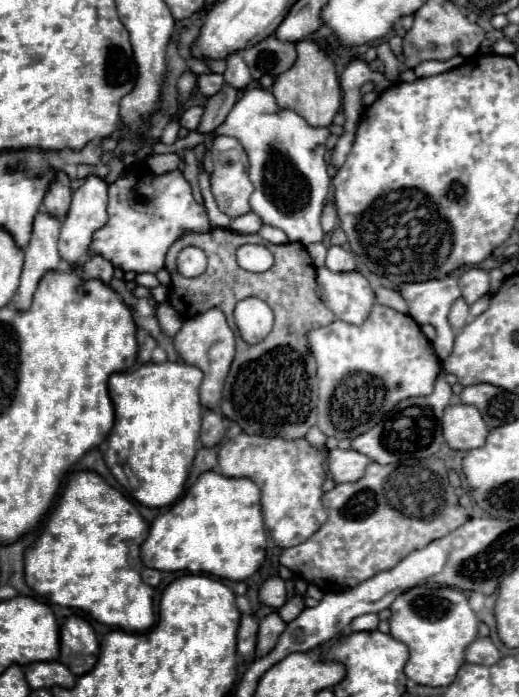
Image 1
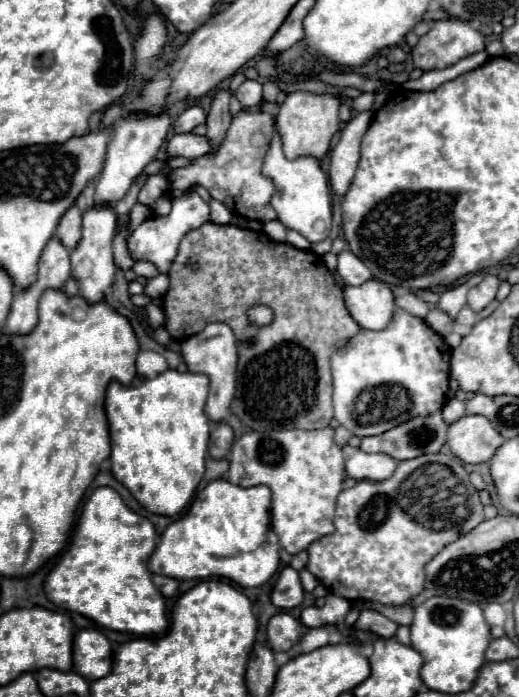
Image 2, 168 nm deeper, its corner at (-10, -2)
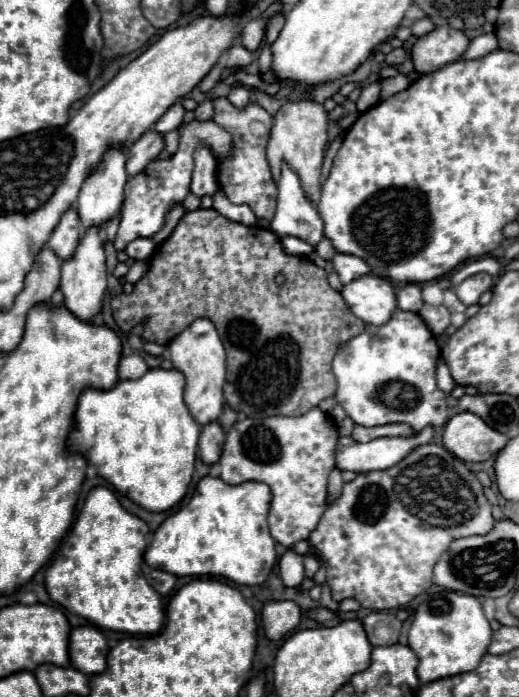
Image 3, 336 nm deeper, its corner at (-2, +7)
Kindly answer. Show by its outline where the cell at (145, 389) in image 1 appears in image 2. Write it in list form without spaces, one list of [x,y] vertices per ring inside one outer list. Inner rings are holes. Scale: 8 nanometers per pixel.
[[[166,370],[156,378],[144,378],[138,384],[122,386],[110,382],[104,398],[104,412],[110,432],[110,462],[112,474],[122,482],[130,494],[148,510],[162,516],[180,514],[194,498],[194,492],[204,476],[204,460],[208,450],[210,422],[204,414],[204,404],[208,396],[208,378],[204,374]]]

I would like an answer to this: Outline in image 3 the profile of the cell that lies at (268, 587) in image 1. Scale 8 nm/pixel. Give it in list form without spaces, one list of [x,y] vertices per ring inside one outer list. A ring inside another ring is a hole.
[[[286,551],[280,561],[278,561],[278,567],[280,567],[280,577],[282,577],[282,583],[284,587],[298,587],[304,579],[304,567],[302,567],[302,555],[296,555],[294,551]]]

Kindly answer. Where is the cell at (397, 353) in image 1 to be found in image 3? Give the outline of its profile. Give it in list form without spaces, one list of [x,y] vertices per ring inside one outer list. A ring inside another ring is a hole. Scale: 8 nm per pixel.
[[[396,309],[388,323],[384,325],[366,325],[364,333],[352,337],[336,351],[332,359],[332,373],[336,377],[334,401],[340,405],[346,415],[364,427],[386,425],[386,423],[408,423],[414,431],[420,431],[426,425],[442,427],[448,419],[448,401],[436,385],[436,363],[440,357],[440,347],[434,333],[422,321],[418,313]]]

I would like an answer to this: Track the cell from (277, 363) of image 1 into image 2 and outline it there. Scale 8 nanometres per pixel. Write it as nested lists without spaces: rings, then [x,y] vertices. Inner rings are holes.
[[[204,222],[200,228],[190,230],[178,248],[178,256],[168,272],[170,278],[170,288],[162,298],[162,310],[166,316],[164,328],[168,330],[168,334],[174,340],[186,340],[192,334],[198,334],[200,330],[204,330],[206,324],[210,322],[224,322],[232,328],[234,336],[236,336],[236,346],[238,346],[238,386],[236,386],[236,398],[232,404],[232,412],[252,430],[290,430],[290,428],[302,428],[302,430],[316,430],[316,428],[326,428],[332,420],[332,374],[330,374],[330,356],[334,350],[342,348],[352,336],[358,334],[360,326],[356,324],[356,320],[350,316],[344,298],[342,298],[342,288],[334,282],[334,276],[330,274],[330,270],[326,268],[326,264],[322,262],[322,256],[308,252],[308,250],[298,250],[290,244],[282,244],[282,242],[274,242],[272,238],[268,238],[264,232],[254,232],[248,228],[240,228],[234,224],[214,224],[214,222]],[[252,306],[268,306],[274,312],[274,320],[264,326],[264,328],[256,328],[250,320],[248,320],[248,310]]]

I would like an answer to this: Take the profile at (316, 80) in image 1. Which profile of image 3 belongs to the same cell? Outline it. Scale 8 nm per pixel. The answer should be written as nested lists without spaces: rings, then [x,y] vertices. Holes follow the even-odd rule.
[[[304,99],[288,101],[274,115],[274,125],[272,125],[268,147],[266,147],[266,157],[268,157],[274,179],[278,181],[280,163],[284,159],[300,175],[302,187],[304,187],[308,199],[314,203],[320,197],[320,167],[322,167],[326,145],[328,145],[326,129],[328,129],[328,113],[324,109],[324,105],[320,105],[316,101],[304,101]]]

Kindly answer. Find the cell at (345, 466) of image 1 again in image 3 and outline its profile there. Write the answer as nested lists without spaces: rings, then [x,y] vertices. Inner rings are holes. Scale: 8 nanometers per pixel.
[[[424,427],[414,437],[380,437],[370,443],[356,443],[352,437],[340,439],[340,449],[336,453],[336,467],[340,471],[348,469],[354,473],[368,473],[374,469],[390,469],[402,461],[414,447],[424,445],[432,439],[434,427]]]

